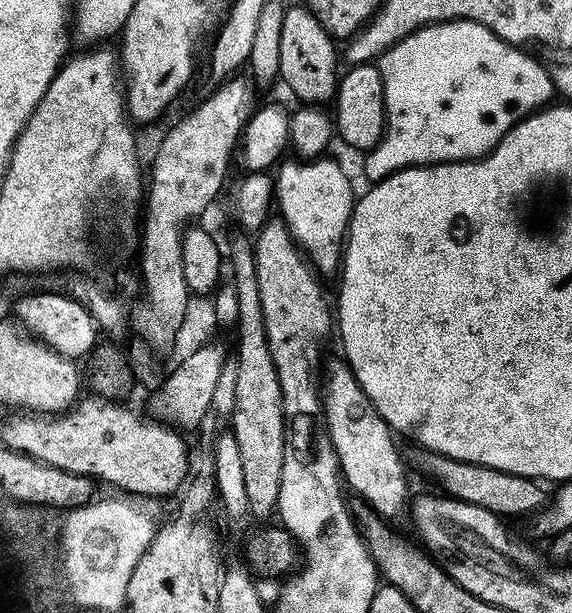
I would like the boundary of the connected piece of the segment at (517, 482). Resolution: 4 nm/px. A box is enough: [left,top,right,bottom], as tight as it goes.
[425,453,547,517]

